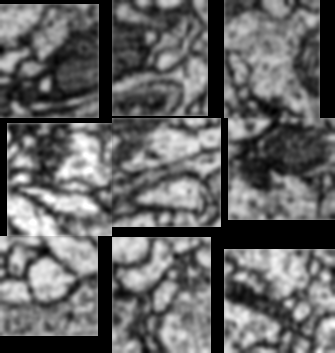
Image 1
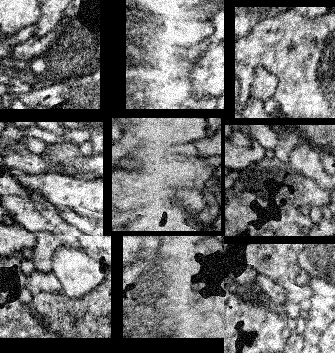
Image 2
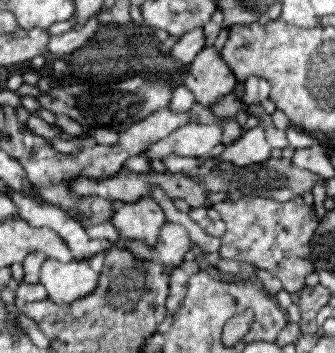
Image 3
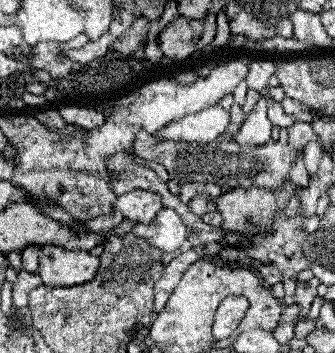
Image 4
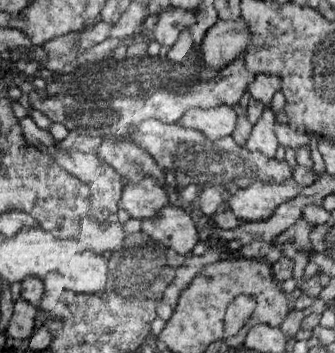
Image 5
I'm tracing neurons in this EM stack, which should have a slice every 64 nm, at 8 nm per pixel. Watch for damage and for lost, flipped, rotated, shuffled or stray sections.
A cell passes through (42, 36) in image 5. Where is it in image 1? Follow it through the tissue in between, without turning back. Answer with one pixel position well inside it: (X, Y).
(12, 12)

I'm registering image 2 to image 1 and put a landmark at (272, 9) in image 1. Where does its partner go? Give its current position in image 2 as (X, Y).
(300, 11)

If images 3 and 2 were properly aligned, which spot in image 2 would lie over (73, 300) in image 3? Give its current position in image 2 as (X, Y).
(84, 290)

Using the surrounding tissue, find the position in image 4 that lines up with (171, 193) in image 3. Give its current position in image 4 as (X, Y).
(169, 185)

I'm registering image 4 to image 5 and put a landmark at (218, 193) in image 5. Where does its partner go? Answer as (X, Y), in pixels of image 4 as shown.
(208, 194)

